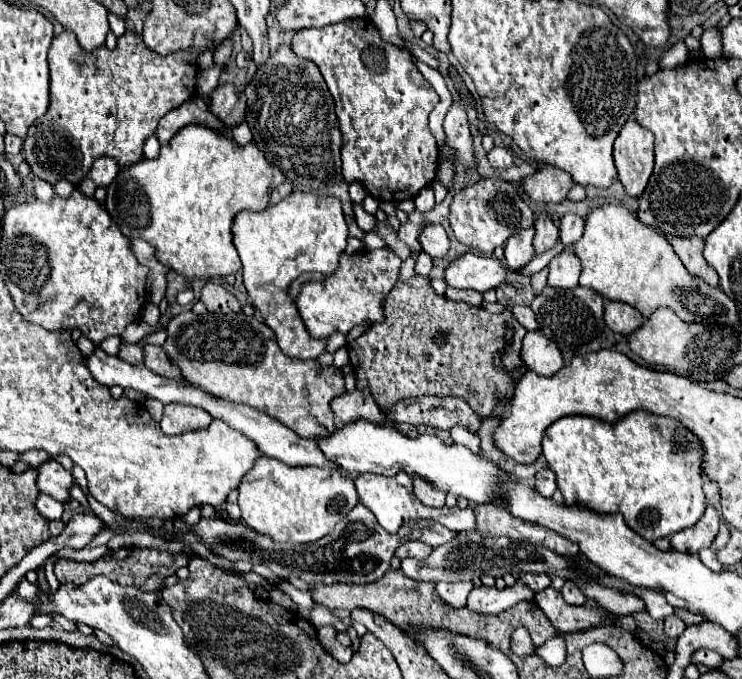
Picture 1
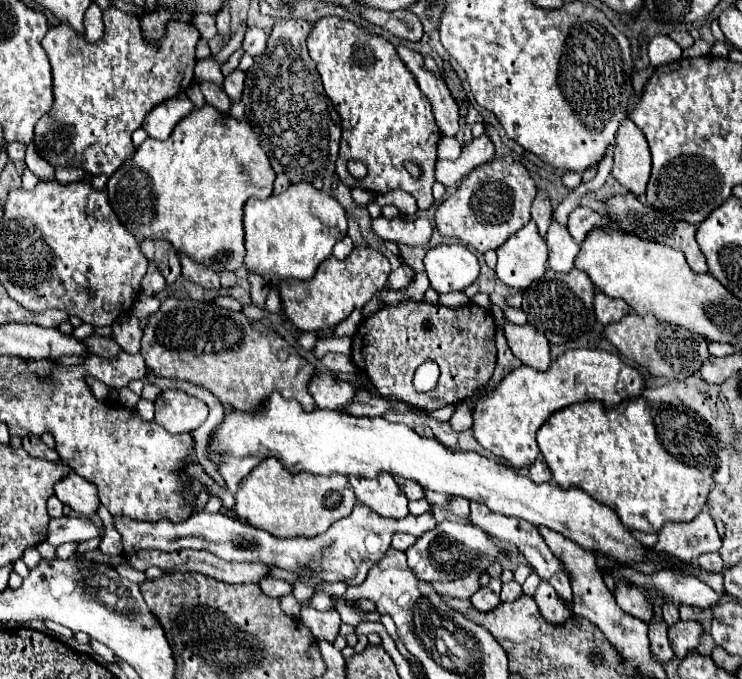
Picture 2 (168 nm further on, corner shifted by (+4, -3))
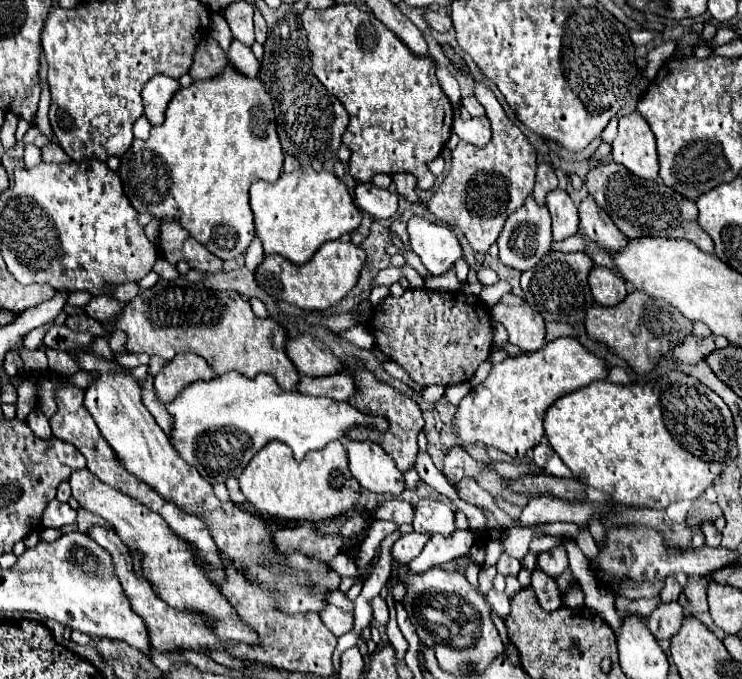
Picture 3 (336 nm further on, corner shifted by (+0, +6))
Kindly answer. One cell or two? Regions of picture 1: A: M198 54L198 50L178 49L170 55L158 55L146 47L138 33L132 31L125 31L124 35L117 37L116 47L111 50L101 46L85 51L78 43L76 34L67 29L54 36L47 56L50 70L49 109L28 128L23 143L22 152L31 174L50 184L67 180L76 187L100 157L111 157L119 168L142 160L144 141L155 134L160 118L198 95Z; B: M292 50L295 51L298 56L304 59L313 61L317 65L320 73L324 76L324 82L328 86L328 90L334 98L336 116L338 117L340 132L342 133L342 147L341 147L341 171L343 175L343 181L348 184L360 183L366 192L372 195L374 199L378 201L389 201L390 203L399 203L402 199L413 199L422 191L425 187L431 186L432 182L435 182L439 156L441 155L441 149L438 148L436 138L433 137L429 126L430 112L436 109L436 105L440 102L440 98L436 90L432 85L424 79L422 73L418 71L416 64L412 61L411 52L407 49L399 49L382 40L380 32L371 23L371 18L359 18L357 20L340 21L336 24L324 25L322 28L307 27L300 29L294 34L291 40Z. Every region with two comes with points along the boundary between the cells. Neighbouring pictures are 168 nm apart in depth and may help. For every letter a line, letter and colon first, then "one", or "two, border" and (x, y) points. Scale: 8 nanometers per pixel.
A: one
B: one

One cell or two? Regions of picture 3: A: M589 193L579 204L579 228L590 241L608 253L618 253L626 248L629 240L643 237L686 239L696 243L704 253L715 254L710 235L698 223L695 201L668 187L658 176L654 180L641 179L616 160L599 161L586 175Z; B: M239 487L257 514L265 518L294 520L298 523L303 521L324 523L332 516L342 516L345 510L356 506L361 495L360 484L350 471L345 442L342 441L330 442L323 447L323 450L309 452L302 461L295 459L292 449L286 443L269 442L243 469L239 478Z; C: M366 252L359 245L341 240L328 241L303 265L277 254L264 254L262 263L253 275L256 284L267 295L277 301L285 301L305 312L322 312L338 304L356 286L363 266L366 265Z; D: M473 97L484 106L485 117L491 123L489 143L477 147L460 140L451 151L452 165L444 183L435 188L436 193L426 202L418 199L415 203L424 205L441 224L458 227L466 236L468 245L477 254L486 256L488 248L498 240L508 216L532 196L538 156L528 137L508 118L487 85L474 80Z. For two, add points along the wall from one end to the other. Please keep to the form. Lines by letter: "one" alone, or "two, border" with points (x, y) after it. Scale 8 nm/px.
A: two, border (589, 195), (609, 217), (629, 239)
B: one
C: one
D: one

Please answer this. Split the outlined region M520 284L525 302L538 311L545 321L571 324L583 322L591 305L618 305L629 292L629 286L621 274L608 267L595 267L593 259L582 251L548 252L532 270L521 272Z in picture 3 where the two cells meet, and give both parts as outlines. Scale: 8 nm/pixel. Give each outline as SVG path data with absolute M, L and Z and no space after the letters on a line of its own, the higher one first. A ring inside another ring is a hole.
M548 252L532 270L521 272L523 298L545 321L581 323L585 319L586 310L595 304L588 284L588 275L593 267L593 259L585 252Z
M594 266L590 270L588 284L595 304L606 307L618 305L629 292L629 286L621 274L616 274L604 266Z

